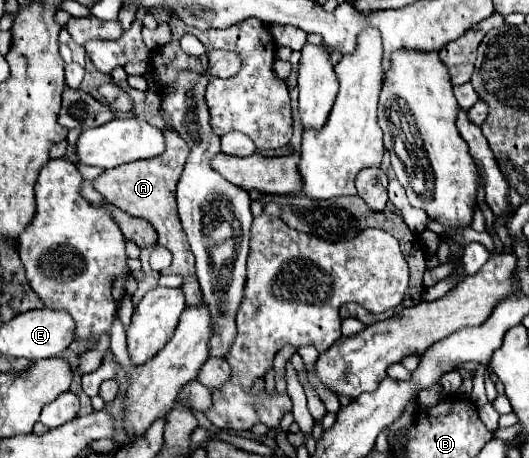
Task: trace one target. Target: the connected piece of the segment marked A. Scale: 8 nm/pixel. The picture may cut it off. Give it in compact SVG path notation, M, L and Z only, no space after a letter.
M175 131L165 133L165 143L167 149L163 155L155 157L155 159L147 159L147 161L135 161L135 163L127 163L123 167L113 167L103 171L95 181L93 187L115 207L119 207L121 211L133 215L133 217L141 217L147 219L155 231L159 233L159 241L163 247L167 247L173 253L173 263L169 269L163 270L162 274L181 275L185 281L181 285L183 293L185 293L185 305L199 305L201 301L201 289L197 283L197 275L195 275L195 259L193 253L189 249L187 243L187 235L183 235L183 227L179 223L179 215L177 215L177 201L175 201L175 187L179 181L179 175L183 171L183 165L187 161L189 155L189 147L187 143L183 143L183 139L177 137Z

